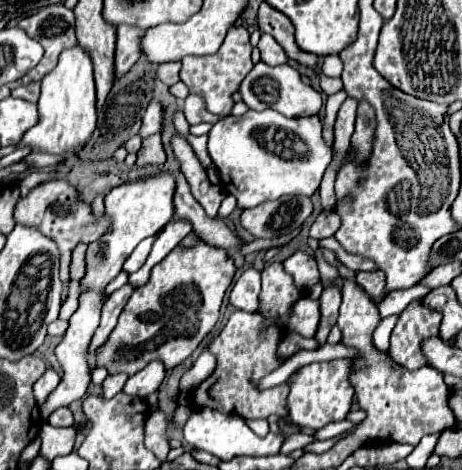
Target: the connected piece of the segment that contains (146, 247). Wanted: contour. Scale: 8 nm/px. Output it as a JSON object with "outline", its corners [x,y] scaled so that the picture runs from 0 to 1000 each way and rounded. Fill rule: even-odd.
{"outline":[[[338,502],[316,506],[316,511],[312,511],[312,515],[307,515],[307,519],[277,545],[277,553],[273,553],[268,566],[264,566],[264,574],[268,574],[273,583],[286,583],[286,579],[294,579],[294,574],[307,570],[307,562],[312,562],[316,549],[320,549],[320,536],[325,536],[333,511],[338,511]]]}

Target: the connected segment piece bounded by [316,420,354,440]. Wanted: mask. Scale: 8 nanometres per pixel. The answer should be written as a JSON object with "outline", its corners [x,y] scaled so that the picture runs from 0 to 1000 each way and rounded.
{"outline":[[[758,894],[716,898],[714,902],[701,906],[693,919],[684,919],[684,932],[693,932],[693,936],[701,936],[701,932],[719,932],[719,928],[727,928],[727,923],[736,923],[736,919],[758,915],[758,906],[766,906]]]}

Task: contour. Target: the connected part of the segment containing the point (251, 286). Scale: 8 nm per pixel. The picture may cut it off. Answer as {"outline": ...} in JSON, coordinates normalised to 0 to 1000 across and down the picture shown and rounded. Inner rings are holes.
{"outline":[[[541,566],[511,596],[511,604],[498,621],[498,647],[506,655],[535,655],[539,664],[554,664],[558,657],[558,626],[563,626],[563,574]]]}

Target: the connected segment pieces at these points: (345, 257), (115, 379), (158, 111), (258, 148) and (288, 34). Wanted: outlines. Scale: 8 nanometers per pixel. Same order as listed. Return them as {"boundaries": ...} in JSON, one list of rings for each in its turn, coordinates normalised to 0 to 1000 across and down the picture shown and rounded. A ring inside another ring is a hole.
{"boundaries":[[[[719,502],[719,506],[706,506],[706,511],[693,511],[693,523],[719,532],[719,536],[727,540],[732,553],[762,577],[805,579],[818,572],[803,553],[751,538],[740,523],[732,519],[732,511],[727,511],[723,502]]],[[[242,796],[242,800],[229,800],[229,809],[221,813],[221,838],[225,847],[242,847],[247,838],[255,838],[268,817],[273,817],[277,800],[273,796]]],[[[329,213],[312,251],[307,251],[307,272],[303,272],[303,289],[320,294],[325,285],[338,285],[351,277],[355,264],[355,226],[342,213]]],[[[537,234],[528,247],[476,251],[455,277],[450,328],[481,370],[481,400],[515,426],[515,443],[524,447],[558,438],[571,426],[597,426],[623,413],[675,417],[688,404],[697,374],[719,345],[719,315],[706,311],[706,298],[697,294],[697,264],[688,247],[619,251],[597,234]]],[[[567,4],[563,21],[558,21],[558,60],[567,72],[576,68],[576,72],[593,77],[593,85],[615,102],[615,111],[628,128],[641,128],[645,136],[693,157],[688,123],[680,123],[680,115],[654,115],[654,106],[645,106],[645,98],[636,89],[632,47],[615,30],[602,30],[602,21],[589,21],[589,13],[576,13],[576,4]]]]}

